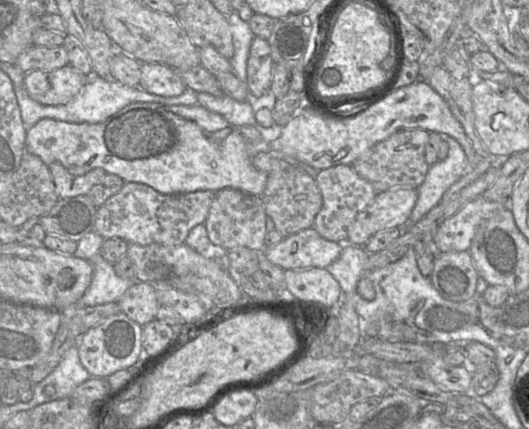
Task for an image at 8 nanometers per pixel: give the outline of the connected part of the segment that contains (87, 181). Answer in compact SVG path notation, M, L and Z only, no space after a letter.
M58 162L51 163L48 168L60 199L87 195L91 188L100 183L107 174L103 169L95 168L83 175L75 175Z

